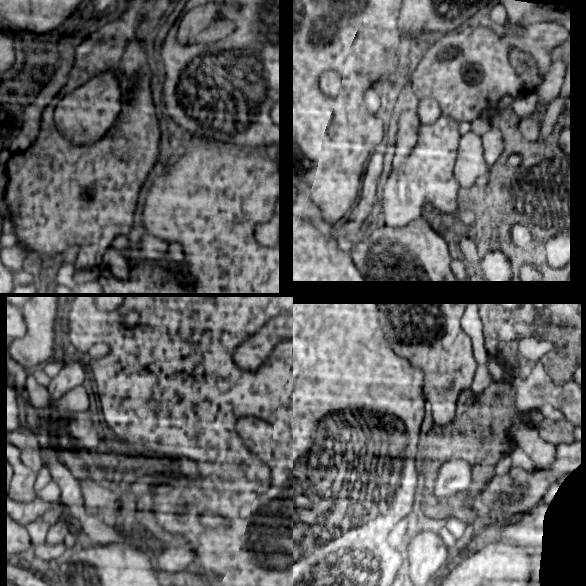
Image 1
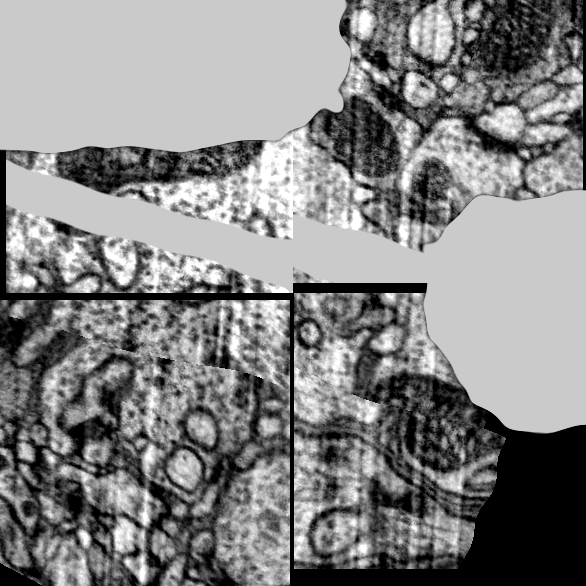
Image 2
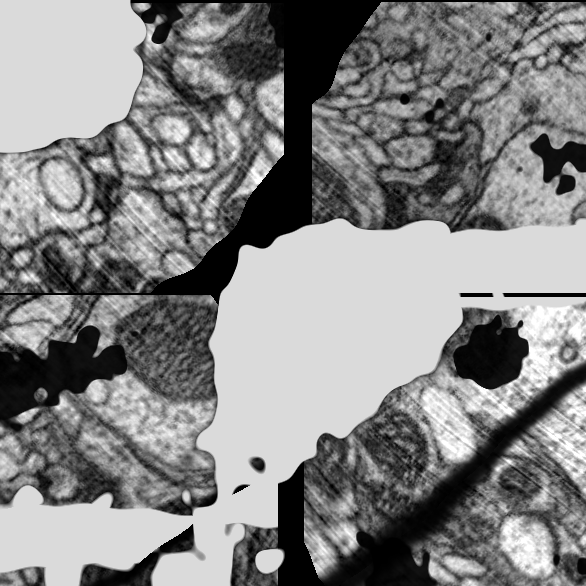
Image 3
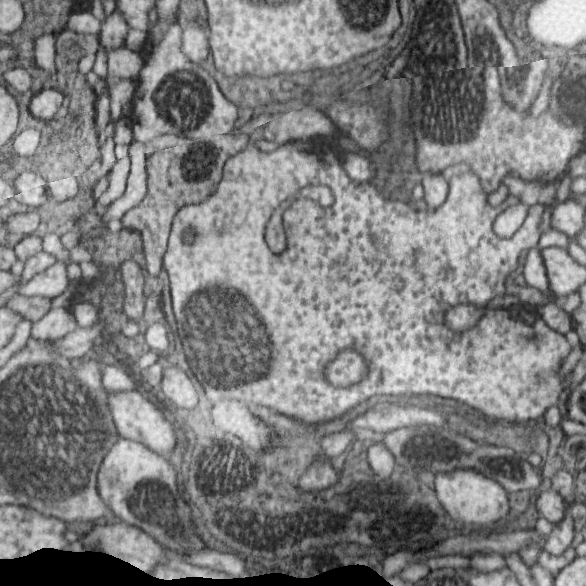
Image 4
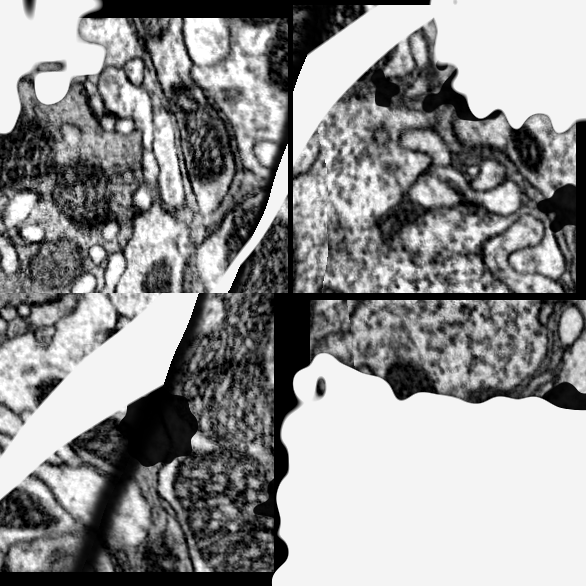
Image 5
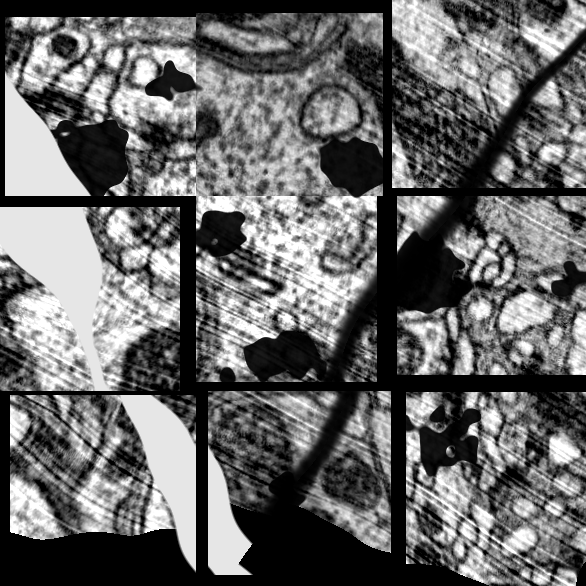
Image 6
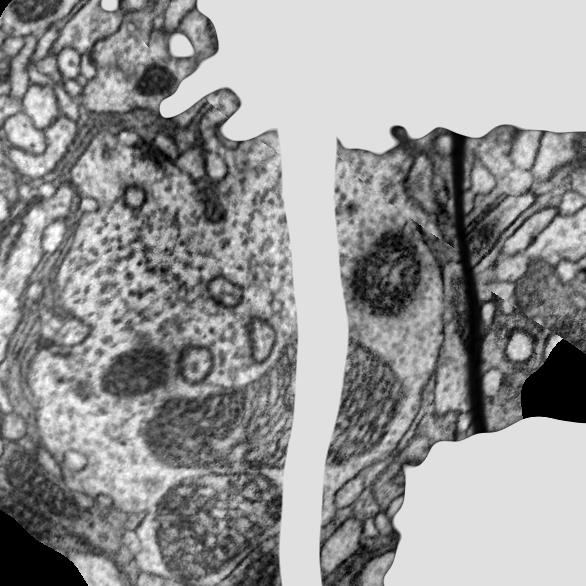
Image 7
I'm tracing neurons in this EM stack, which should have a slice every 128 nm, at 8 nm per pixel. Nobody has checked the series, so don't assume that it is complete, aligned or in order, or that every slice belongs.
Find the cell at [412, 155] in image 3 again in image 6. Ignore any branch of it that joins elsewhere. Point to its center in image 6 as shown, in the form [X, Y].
[551, 153]

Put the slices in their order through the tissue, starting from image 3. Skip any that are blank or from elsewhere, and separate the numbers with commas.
3, 4, 6, 2, 1, 7, 5

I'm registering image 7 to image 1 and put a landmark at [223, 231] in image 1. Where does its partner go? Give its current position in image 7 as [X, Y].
[268, 182]

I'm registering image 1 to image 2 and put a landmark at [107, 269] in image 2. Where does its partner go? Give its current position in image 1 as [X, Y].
[245, 445]

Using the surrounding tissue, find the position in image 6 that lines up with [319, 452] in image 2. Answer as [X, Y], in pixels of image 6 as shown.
[155, 345]

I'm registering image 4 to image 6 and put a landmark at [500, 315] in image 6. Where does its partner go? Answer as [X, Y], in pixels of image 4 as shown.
[77, 149]

